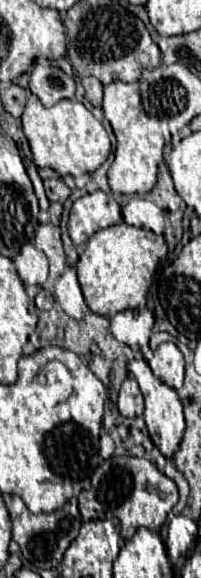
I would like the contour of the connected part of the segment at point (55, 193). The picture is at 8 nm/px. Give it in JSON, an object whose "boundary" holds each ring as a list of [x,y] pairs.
{"boundary":[[[45,179],[45,191],[47,191],[47,197],[49,201],[57,201],[57,203],[65,203],[65,199],[69,197],[71,189],[59,181],[59,179]]]}

